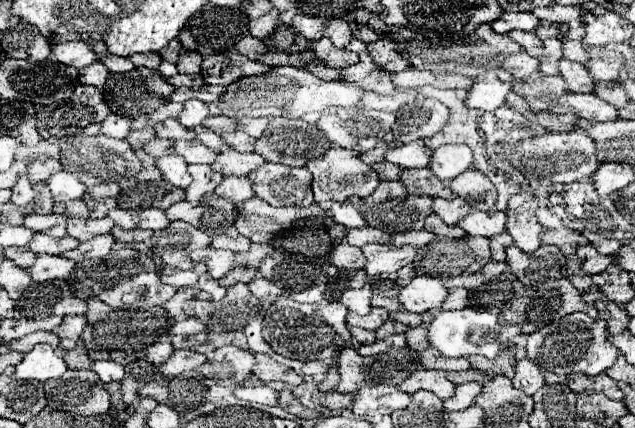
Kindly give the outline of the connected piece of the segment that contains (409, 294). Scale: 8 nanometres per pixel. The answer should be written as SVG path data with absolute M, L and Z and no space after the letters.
M416 276L408 286L400 290L400 302L408 312L426 312L440 308L448 298L448 288L442 278Z

